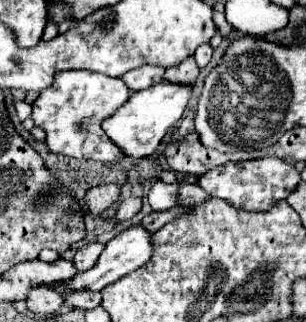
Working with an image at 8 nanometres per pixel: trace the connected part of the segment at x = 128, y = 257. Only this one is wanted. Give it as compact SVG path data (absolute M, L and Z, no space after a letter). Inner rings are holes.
M135 224L135 226L131 226L131 228L123 230L123 232L119 232L113 240L107 242L107 246L105 246L105 250L103 250L99 262L97 262L91 270L79 272L79 274L75 274L73 278L63 280L63 282L59 282L59 284L61 284L61 286L69 286L69 288L103 290L105 286L117 282L117 280L123 278L125 274L129 274L129 272L133 272L135 268L143 266L143 264L151 258L151 254L153 254L153 232L149 232L149 230L147 230L145 226L141 226L141 224Z

